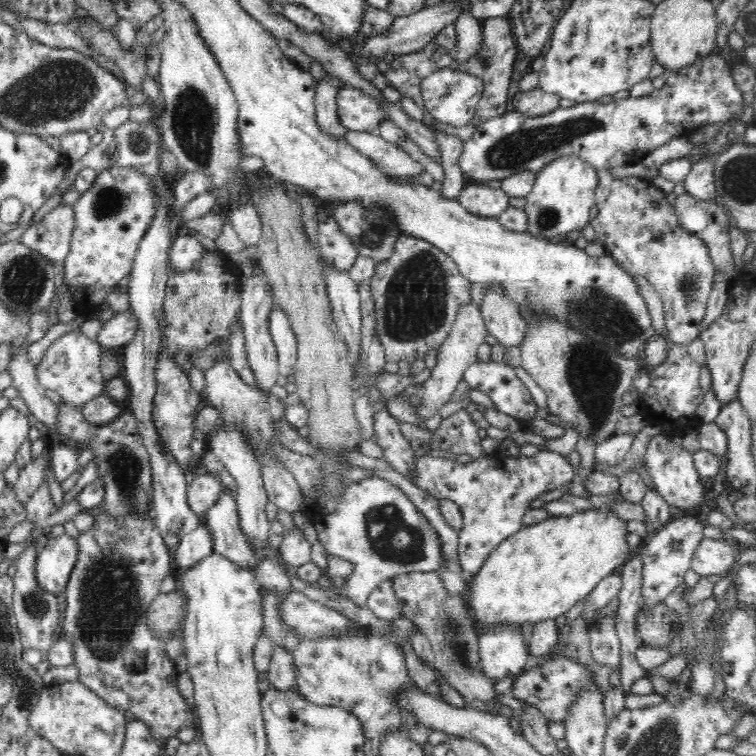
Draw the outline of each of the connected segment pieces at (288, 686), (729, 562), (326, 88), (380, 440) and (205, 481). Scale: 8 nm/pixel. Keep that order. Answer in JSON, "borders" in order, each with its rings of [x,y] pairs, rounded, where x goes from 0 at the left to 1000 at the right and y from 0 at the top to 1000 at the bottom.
{"borders":[[[[362,854],[353,888],[357,907],[362,911],[384,914],[393,909],[388,865],[376,857]]],[[[938,704],[927,716],[914,742],[914,753],[926,763],[952,761],[972,745],[972,728],[956,712]]],[[[437,99],[421,107],[418,114],[418,163],[430,177],[440,183],[452,183],[459,175],[456,167],[450,163],[444,136],[447,122],[454,115],[458,115],[455,108]]],[[[511,540],[499,545],[495,552],[495,574],[492,581],[507,595],[507,606],[516,611],[519,619],[534,630],[548,627],[550,604],[541,582],[532,575],[526,557]]],[[[261,624],[251,630],[246,651],[249,671],[262,681],[262,687],[270,690],[274,675],[286,667],[291,653],[296,652],[296,644],[291,631],[270,624]]]]}

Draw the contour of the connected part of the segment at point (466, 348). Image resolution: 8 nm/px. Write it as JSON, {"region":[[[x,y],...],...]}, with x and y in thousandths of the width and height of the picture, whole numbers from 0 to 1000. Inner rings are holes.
{"region":[[[626,398],[612,402],[606,409],[595,442],[579,460],[579,479],[570,489],[569,500],[558,508],[557,533],[548,538],[550,549],[556,554],[565,556],[571,553],[590,532],[595,532],[595,524],[598,524],[603,511],[606,511],[606,505],[612,501],[615,489],[619,484],[631,479],[632,458],[640,455],[646,444],[648,442],[644,438],[640,419],[636,417],[636,406]]]}

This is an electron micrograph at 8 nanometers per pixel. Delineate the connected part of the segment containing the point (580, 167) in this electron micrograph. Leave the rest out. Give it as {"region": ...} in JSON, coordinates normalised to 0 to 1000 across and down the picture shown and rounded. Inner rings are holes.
{"region":[[[741,208],[725,216],[712,228],[705,250],[697,257],[696,272],[693,280],[698,286],[698,302],[696,307],[705,313],[738,317],[741,313],[749,313],[754,306],[769,304],[780,296],[780,276],[787,271],[787,251],[791,249],[790,225],[767,210],[767,208]]]}

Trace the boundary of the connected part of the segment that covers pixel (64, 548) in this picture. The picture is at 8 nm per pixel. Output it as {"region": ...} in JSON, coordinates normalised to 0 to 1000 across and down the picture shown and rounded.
{"region":[[[87,705],[63,710],[62,717],[48,738],[48,769],[56,782],[77,788],[87,782],[104,728],[101,714]]]}

